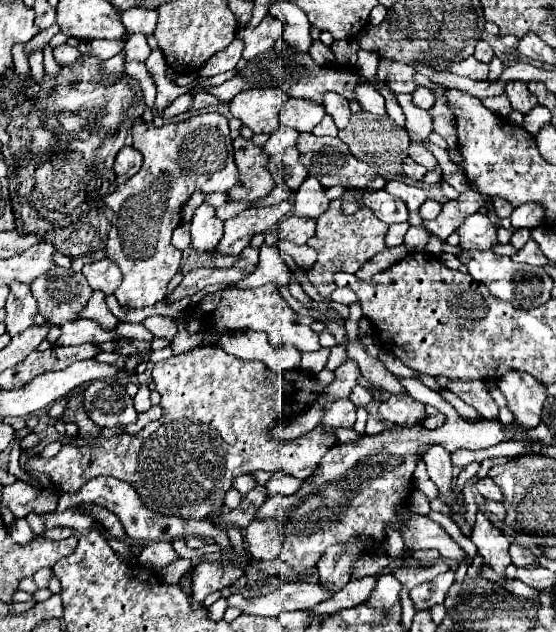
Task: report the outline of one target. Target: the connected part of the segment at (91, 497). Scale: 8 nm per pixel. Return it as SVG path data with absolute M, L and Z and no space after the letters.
M92 478L90 482L86 482L78 492L72 494L62 494L60 502L58 502L58 512L64 512L68 508L76 508L82 504L98 504L102 508L108 508L112 514L118 516L118 520L122 522L126 536L130 536L132 540L150 540L150 542L158 542L158 540L168 540L168 538L186 538L186 536L198 536L198 538L208 538L216 544L220 544L224 550L230 550L230 540L226 536L224 528L214 526L208 520L186 520L180 516L162 516L156 512L152 512L148 506L144 506L140 502L138 492L134 490L134 486L130 486L128 482L122 482L118 478Z

